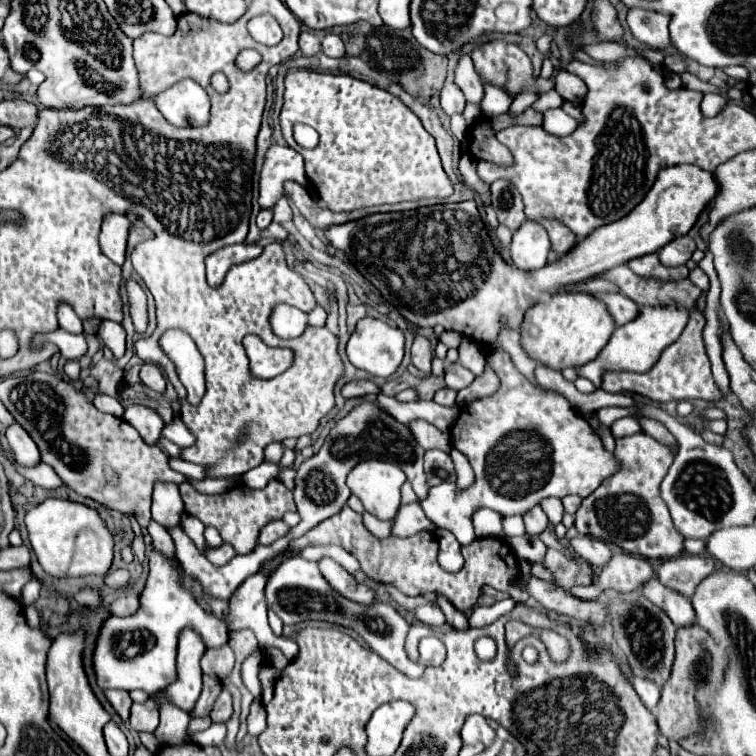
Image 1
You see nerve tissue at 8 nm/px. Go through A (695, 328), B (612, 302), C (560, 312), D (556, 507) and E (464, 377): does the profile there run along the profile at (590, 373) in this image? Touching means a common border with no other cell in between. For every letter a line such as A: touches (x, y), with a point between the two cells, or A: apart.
A: touches (653, 364)
B: touches (631, 320)
C: touches (600, 350)
D: apart
E: apart

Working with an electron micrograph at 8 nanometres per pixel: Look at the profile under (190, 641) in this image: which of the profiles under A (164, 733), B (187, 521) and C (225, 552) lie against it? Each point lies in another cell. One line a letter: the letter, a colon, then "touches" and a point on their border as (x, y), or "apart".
A: touches (176, 705)
B: apart
C: apart

